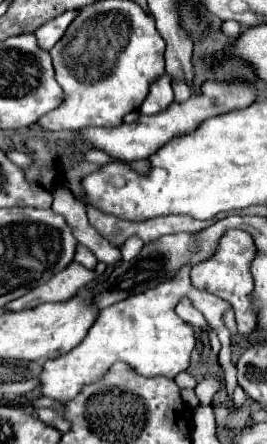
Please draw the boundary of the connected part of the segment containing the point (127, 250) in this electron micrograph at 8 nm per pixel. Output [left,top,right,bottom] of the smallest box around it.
[121,236,144,262]

